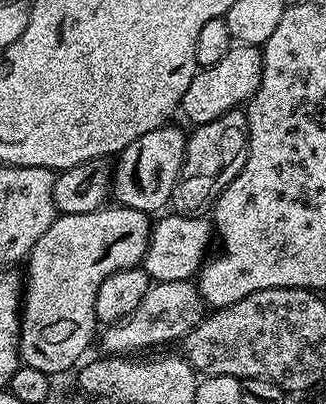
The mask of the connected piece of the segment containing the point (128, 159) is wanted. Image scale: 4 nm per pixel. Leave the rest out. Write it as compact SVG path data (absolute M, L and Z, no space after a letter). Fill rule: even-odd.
M168 123L162 129L149 131L149 135L141 135L135 144L125 147L118 154L116 161L119 162L113 165L113 197L119 200L116 202L122 208L136 209L148 215L158 214L168 208L171 192L175 190L183 166L188 138L186 132L182 133L173 126Z

